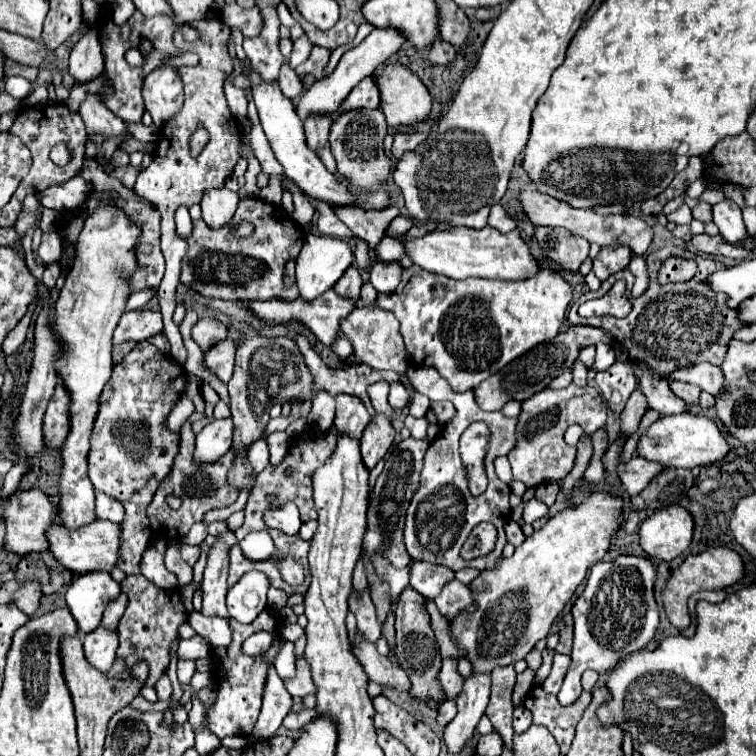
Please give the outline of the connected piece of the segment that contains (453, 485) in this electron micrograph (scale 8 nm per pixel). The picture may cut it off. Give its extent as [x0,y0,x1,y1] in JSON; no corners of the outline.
[403,367,517,571]

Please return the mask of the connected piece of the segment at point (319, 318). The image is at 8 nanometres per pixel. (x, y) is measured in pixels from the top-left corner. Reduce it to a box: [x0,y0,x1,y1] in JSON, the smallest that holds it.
[247,289,347,345]

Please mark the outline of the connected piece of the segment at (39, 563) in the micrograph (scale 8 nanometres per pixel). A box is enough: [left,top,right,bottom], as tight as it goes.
[15,551,71,595]

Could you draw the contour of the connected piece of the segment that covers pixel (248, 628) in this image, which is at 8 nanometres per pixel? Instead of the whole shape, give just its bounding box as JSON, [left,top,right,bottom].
[209,613,285,739]

